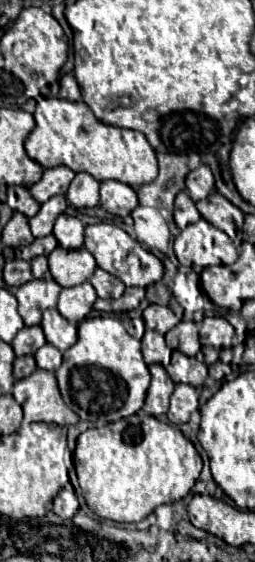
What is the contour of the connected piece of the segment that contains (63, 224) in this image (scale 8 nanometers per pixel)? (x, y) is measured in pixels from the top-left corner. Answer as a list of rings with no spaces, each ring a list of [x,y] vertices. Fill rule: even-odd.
[[[60,215],[54,223],[54,237],[64,249],[80,249],[84,245],[84,225],[80,219],[70,215]]]

